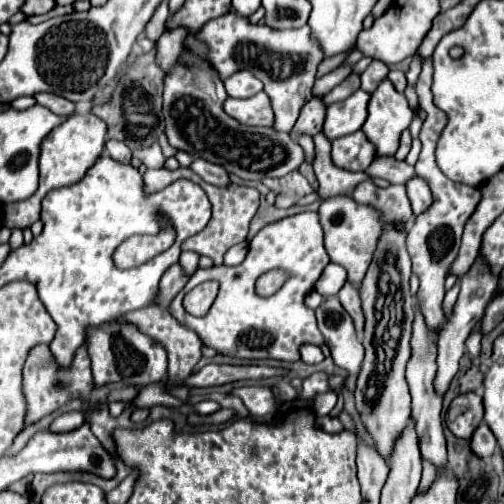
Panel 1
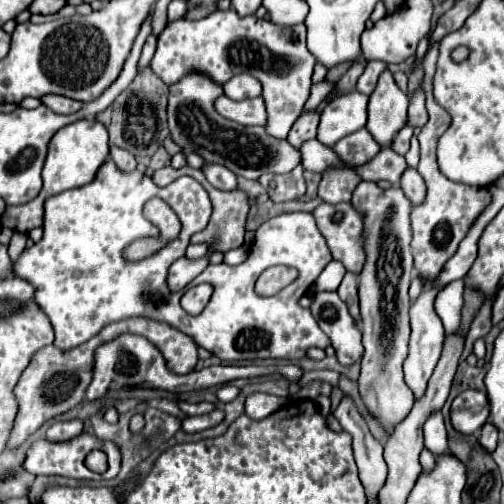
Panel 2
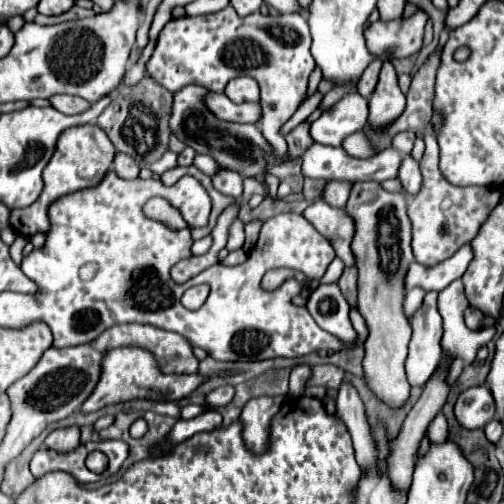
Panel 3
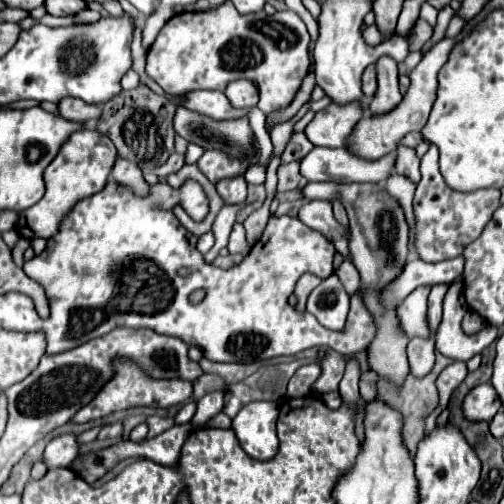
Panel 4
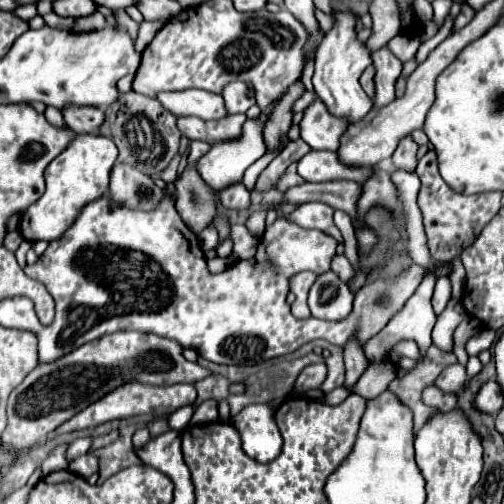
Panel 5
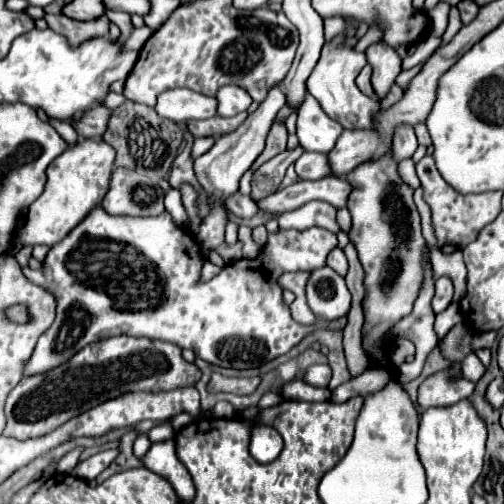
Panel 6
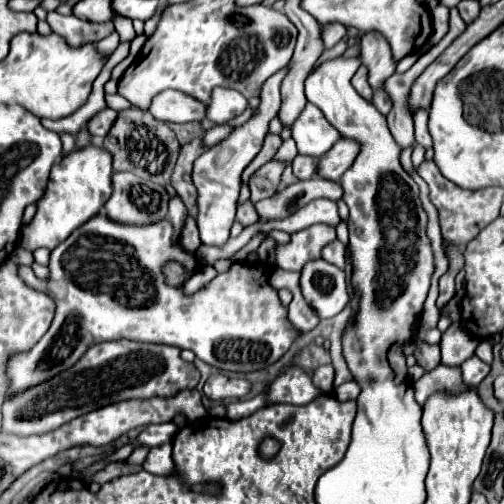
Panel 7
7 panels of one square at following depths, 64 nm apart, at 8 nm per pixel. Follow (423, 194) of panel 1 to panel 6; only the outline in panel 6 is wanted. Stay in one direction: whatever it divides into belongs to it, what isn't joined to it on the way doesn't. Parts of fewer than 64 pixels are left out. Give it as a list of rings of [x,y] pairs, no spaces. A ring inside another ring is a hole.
[[[400,124],[400,128],[396,128],[394,132],[394,140],[392,140],[392,150],[394,150],[394,158],[402,160],[402,158],[410,158],[416,150],[418,142],[416,142],[416,134],[414,128],[408,124]]]

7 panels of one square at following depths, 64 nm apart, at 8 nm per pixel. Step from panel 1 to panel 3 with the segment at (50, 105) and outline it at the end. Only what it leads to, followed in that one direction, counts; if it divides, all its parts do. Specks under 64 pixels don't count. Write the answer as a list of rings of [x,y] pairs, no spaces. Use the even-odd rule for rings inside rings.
[[[52,96],[50,98],[50,102],[52,102],[52,108],[56,108],[58,112],[62,112],[62,114],[68,114],[68,116],[72,116],[72,114],[82,114],[82,112],[86,112],[92,104],[90,102],[86,102],[84,98],[76,98],[76,96]]]

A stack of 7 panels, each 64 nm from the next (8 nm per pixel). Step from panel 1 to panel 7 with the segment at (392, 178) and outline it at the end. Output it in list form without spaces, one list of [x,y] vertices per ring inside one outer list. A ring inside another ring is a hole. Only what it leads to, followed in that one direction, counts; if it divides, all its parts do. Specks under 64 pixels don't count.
[[[296,156],[294,162],[292,162],[292,170],[294,170],[294,176],[298,180],[308,180],[316,174],[316,160],[312,156]]]

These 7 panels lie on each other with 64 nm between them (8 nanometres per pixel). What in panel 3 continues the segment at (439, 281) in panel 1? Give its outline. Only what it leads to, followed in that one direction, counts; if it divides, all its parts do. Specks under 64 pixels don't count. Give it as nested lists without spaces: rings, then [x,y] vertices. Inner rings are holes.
[[[434,114],[432,122],[424,130],[424,142],[426,152],[420,160],[422,170],[422,188],[412,200],[408,202],[408,216],[412,220],[412,250],[416,256],[416,262],[424,266],[434,266],[450,256],[454,256],[464,244],[474,240],[490,216],[490,212],[500,202],[498,188],[458,188],[444,180],[444,176],[438,170],[438,144],[434,126],[440,124],[440,116]]]

